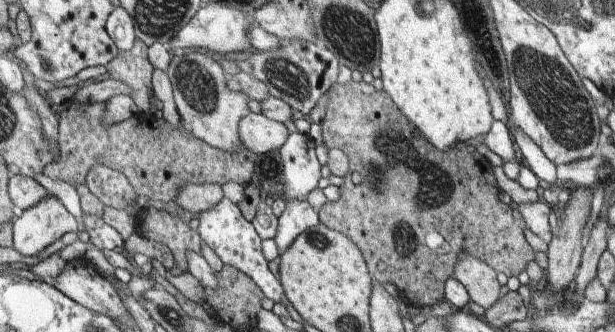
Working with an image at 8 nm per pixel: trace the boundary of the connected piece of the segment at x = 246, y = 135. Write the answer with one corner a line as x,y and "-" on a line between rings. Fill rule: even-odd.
250,113
240,123
242,142
254,154
279,151
290,135
284,123
265,114

